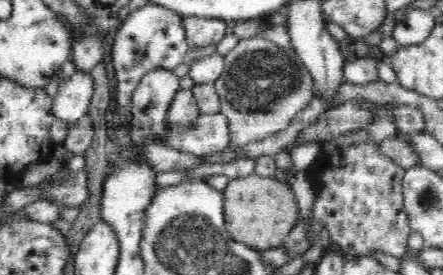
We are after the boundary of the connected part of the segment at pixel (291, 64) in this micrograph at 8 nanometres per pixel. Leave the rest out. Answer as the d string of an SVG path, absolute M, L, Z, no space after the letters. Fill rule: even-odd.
M260 36L238 40L236 46L225 54L223 72L214 80L213 85L220 96L220 113L229 120L234 148L265 140L268 136L285 130L297 112L301 112L316 93L314 80L297 53L291 47L283 48Z

